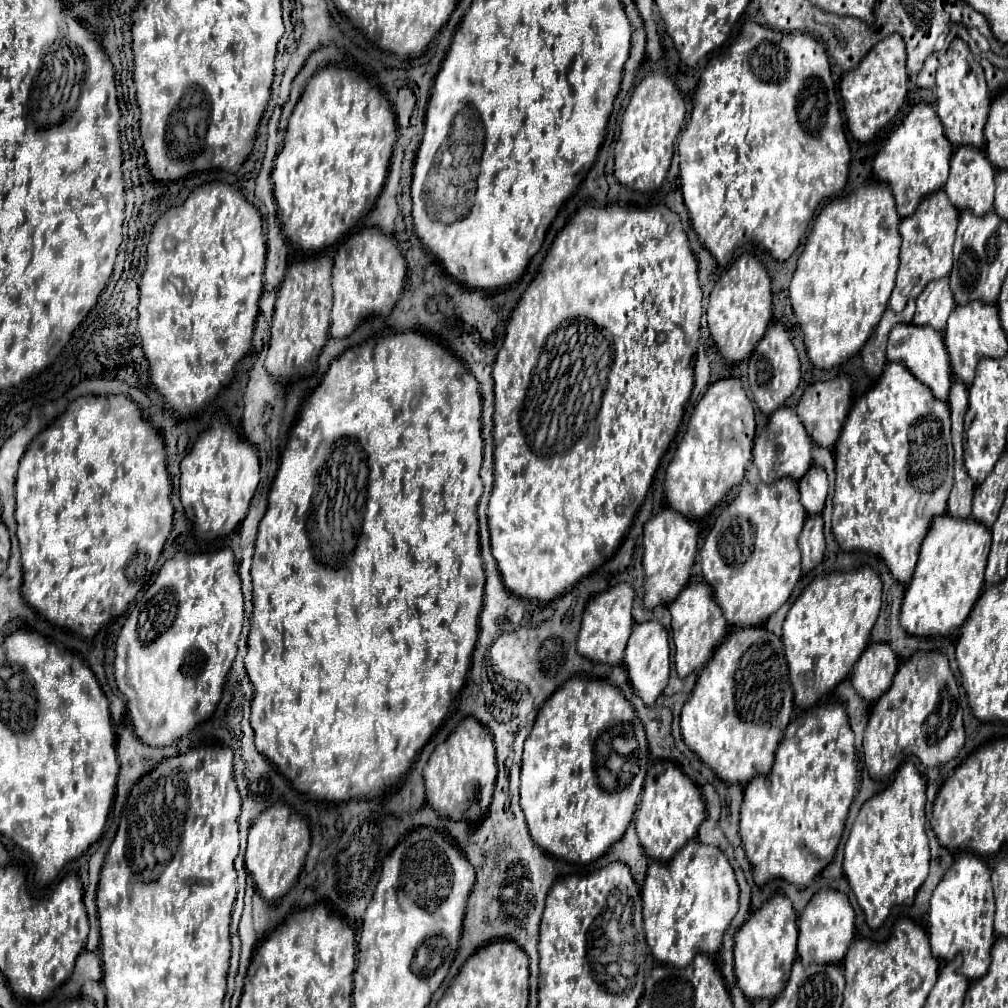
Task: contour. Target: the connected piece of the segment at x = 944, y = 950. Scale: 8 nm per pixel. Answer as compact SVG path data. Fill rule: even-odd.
M961 852L955 858L955 864L947 870L943 880L937 884L931 896L929 908L929 942L931 952L935 958L953 960L955 956L963 958L961 972L975 982L989 970L991 964L991 946L995 942L993 932L993 914L995 914L995 900L991 888L991 872L975 854Z

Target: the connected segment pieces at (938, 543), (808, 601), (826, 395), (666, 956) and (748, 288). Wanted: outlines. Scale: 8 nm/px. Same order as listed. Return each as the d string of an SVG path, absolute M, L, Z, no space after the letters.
M949 514L933 520L901 606L901 628L911 636L951 636L955 634L983 590L983 576L991 548L991 530L975 520L957 520Z
M871 568L819 576L803 590L803 594L795 600L783 622L783 638L781 638L785 646L785 658L789 664L791 686L795 692L793 698L795 706L799 708L817 706L825 694L829 694L839 682L843 682L851 674L853 664L859 660L859 656L869 644L869 636L873 624L877 622L879 610L881 610L881 580Z
M835 378L831 382L817 382L817 384L809 386L801 396L801 402L797 406L797 416L799 416L807 436L817 446L833 450L837 436L843 428L843 422L847 418L849 406L851 406L851 380L849 378Z
M699 840L685 844L667 864L651 860L641 896L649 950L659 964L673 968L685 968L695 954L713 958L739 908L739 886L725 854Z
M739 256L715 284L707 306L709 332L717 352L725 362L749 360L753 348L757 346L761 336L765 336L765 330L773 320L771 306L771 280L767 276L767 270L755 256Z

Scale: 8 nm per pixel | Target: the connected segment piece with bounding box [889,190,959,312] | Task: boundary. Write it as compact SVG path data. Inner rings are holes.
M943 190L927 196L917 212L905 220L901 220L901 248L899 248L899 272L897 284L889 298L889 308L893 312L901 312L909 298L917 298L919 292L933 280L939 280L951 272L953 266L953 242L957 230L959 210L953 208L947 194Z

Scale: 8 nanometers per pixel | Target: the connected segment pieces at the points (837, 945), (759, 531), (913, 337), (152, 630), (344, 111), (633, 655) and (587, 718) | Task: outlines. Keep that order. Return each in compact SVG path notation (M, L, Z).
M823 888L817 892L807 908L799 914L799 944L797 952L803 964L841 964L853 938L855 938L855 914L845 894Z
M789 478L775 484L745 480L735 490L735 498L721 506L699 554L703 580L709 584L729 626L763 626L789 600L801 578L797 538L803 530L805 516L797 482Z
M895 326L889 334L889 344L887 344L887 360L889 362L901 362L903 366L909 368L909 372L921 380L925 386L929 386L931 394L947 402L949 388L951 388L951 366L949 366L949 356L945 352L945 344L939 332L935 332L929 326Z
M221 548L221 550L213 550L213 552L205 552L205 554L179 552L177 556L173 556L171 560L167 560L163 564L163 568L159 570L159 576L153 582L153 586L147 590L147 594L143 594L135 602L133 608L135 610L127 618L123 630L119 632L117 644L115 644L115 680L117 680L119 692L127 700L127 712L129 712L129 718L133 722L133 730L135 730L137 738L141 742L149 744L149 746L171 746L179 738L189 736L201 722L211 718L211 714L215 712L215 708L217 708L217 704L221 700L223 684L225 684L227 672L231 668L231 662L235 660L235 654L237 654L237 640L239 640L241 626L243 626L243 594L241 594L241 580L239 580L237 562L235 562L233 552L229 548Z
M323 68L317 70L317 74L309 80L309 84L305 86L305 92L301 96L301 100L297 102L291 118L289 118L289 126L285 132L285 140L283 140L283 150L277 154L275 158L275 168L273 168L273 196L277 200L279 206L279 218L281 218L281 226L285 236L289 238L289 242L293 246L297 246L301 252L305 254L315 254L315 252L323 252L331 246L335 246L373 206L375 200L385 184L387 178L387 168L389 168L389 160L391 160L391 152L393 152L393 144L397 140L397 124L395 124L395 116L391 110L389 100L385 98L385 94L381 90L377 90L375 86L371 86L371 82L363 76L357 76L353 70L347 68Z
M645 622L635 624L633 634L629 638L627 650L625 650L625 668L629 674L629 682L635 690L635 694L643 700L645 706L653 706L663 688L669 680L671 670L671 658L669 658L669 644L667 644L667 630L659 622Z
M569 678L539 710L523 750L519 794L531 840L541 850L567 862L587 864L601 858L621 840L633 820L647 774L647 760L649 748L643 724L621 690L607 680Z

